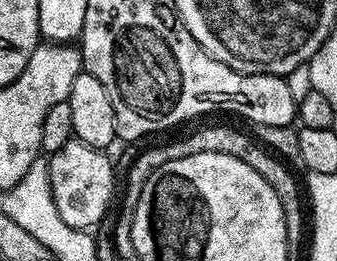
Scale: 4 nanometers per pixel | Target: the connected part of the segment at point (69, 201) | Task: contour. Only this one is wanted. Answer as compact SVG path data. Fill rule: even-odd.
M74 138L74 139L69 140L67 142L67 146L63 146L57 152L52 153L52 155L50 155L48 157L51 194L54 195L55 206L58 207L60 217L65 222L67 222L67 225L69 225L73 228L82 228L82 229L86 229L86 230L96 229L100 220L104 218L105 212L110 211L112 204L109 204L109 203L111 203L112 200L113 200L113 203L114 203L115 192L114 192L114 196L113 196L113 164L112 164L111 161L108 160L107 157L105 157L105 155L106 155L106 153L104 151L102 151L102 149L92 148L91 146L87 146L86 144L84 144L82 140L78 140L78 139Z

